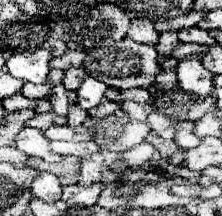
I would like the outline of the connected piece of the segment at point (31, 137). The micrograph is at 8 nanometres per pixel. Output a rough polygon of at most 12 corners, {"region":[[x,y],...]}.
{"region":[[22,129],[16,147],[26,155],[62,159],[50,149],[50,141],[40,129]]}

